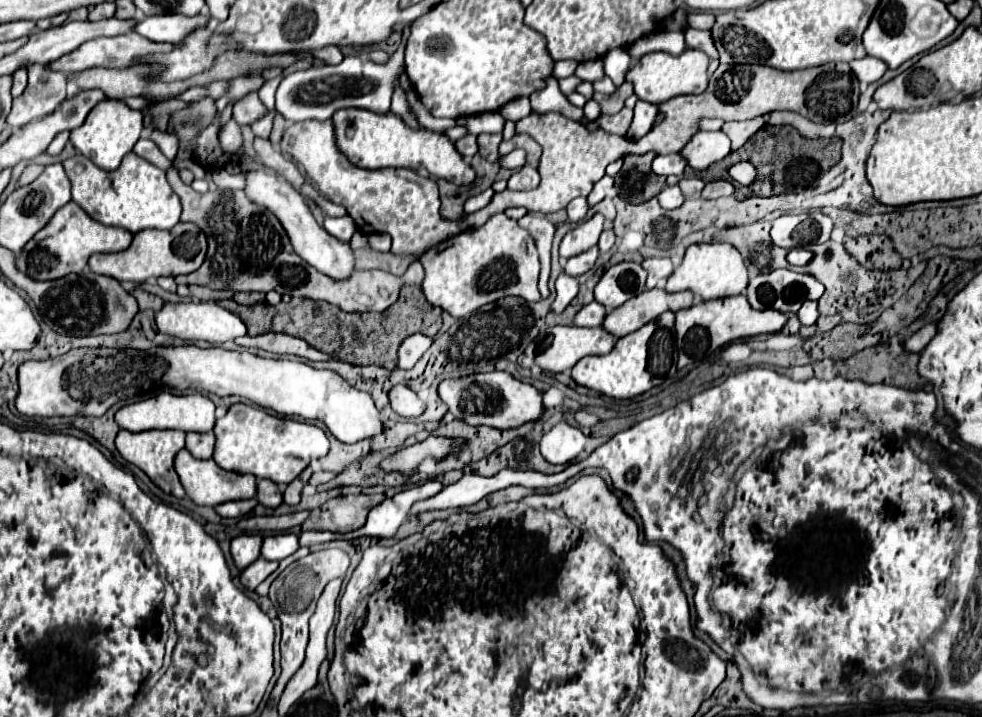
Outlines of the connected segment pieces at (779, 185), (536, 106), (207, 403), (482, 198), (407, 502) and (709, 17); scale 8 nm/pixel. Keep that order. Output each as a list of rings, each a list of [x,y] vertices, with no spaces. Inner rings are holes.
[[[764,125],[760,127],[748,141],[744,147],[740,147],[738,151],[728,153],[728,157],[724,157],[722,161],[710,165],[704,171],[694,171],[694,177],[702,179],[702,181],[714,181],[714,179],[726,179],[732,181],[728,175],[728,169],[732,167],[732,163],[738,161],[750,161],[758,175],[754,179],[752,185],[744,187],[736,181],[732,181],[732,185],[736,187],[736,199],[746,199],[746,197],[772,197],[772,195],[780,195],[780,193],[796,193],[800,191],[804,185],[812,185],[822,173],[826,173],[830,167],[834,167],[834,163],[840,159],[840,145],[842,141],[838,137],[832,139],[804,139],[794,127],[790,125]],[[794,157],[812,157],[812,171],[806,173],[804,163],[798,163],[798,159]],[[800,167],[800,169],[798,169]]]
[[[554,77],[546,79],[546,87],[532,93],[530,95],[530,103],[532,103],[532,111],[534,113],[560,113],[568,119],[574,119],[574,121],[580,121],[582,119],[582,109],[574,107],[560,91],[558,87],[558,81]]]
[[[162,391],[162,393],[154,395],[154,397],[144,399],[144,401],[124,405],[116,413],[114,419],[120,425],[120,429],[136,431],[136,433],[152,429],[177,429],[186,431],[186,433],[188,431],[206,433],[206,431],[212,431],[212,427],[214,427],[214,403],[208,397],[200,395],[200,393],[194,393],[194,395],[172,395],[168,391]]]
[[[486,189],[486,191],[482,191],[480,195],[470,197],[470,199],[464,203],[464,213],[468,215],[468,213],[474,213],[474,211],[478,211],[478,209],[486,207],[486,205],[490,203],[492,195],[494,195],[494,189]]]
[[[430,479],[430,481],[416,485],[412,489],[404,489],[390,499],[384,499],[380,505],[376,505],[368,513],[366,525],[356,529],[354,537],[362,537],[362,535],[392,537],[398,531],[398,527],[404,523],[412,503],[436,495],[436,491],[440,491],[440,489],[442,489],[442,483],[438,479]]]
[[[690,13],[688,15],[688,23],[694,29],[710,29],[714,21],[716,21],[714,13]]]

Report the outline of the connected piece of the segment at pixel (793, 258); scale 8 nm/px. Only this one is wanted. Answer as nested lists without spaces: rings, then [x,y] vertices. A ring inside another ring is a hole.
[[[796,247],[796,249],[788,251],[786,259],[788,259],[790,265],[806,265],[812,259],[812,253],[808,249],[804,249],[804,247]]]

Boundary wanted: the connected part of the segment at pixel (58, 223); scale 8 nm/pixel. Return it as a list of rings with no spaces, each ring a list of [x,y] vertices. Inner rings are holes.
[[[74,201],[66,203],[56,211],[56,215],[36,233],[30,241],[28,247],[20,253],[22,257],[22,267],[26,267],[26,275],[30,275],[36,281],[50,281],[50,279],[60,279],[68,273],[80,273],[88,257],[94,253],[118,253],[128,247],[132,241],[132,233],[120,227],[108,227],[102,225],[94,219],[90,219],[82,207],[78,207]],[[26,259],[26,263],[24,263]]]

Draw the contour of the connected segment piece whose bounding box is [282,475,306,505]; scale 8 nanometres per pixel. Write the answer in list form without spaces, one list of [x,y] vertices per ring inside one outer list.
[[[302,475],[302,477],[296,477],[290,485],[286,485],[286,489],[284,489],[284,493],[282,493],[286,505],[298,505],[298,503],[300,503],[300,493],[302,493],[304,483],[306,483],[306,479],[304,479],[304,475]]]

